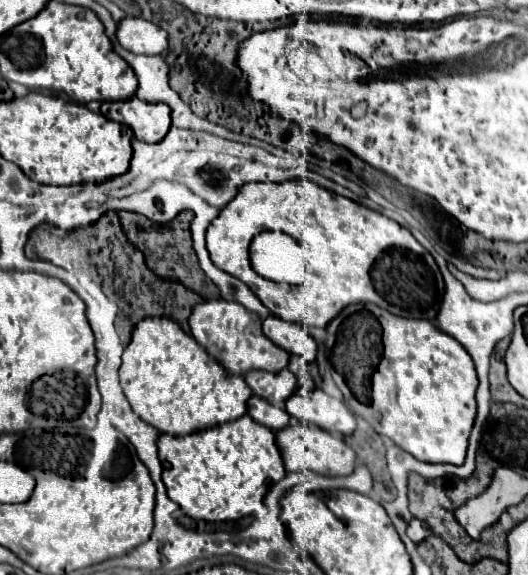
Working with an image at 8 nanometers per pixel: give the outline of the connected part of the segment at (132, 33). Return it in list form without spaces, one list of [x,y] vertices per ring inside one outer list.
[[[125,17],[117,25],[117,41],[123,49],[143,55],[163,55],[167,51],[167,33],[141,17]]]

